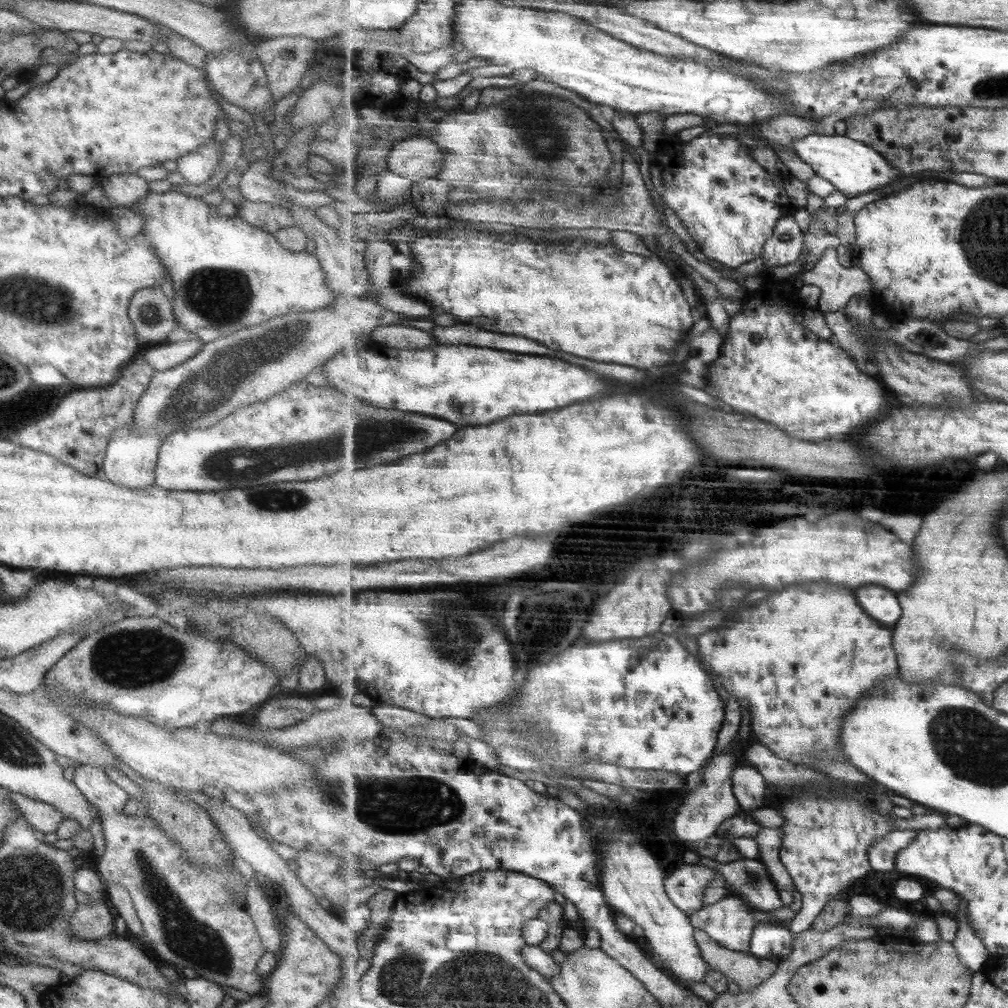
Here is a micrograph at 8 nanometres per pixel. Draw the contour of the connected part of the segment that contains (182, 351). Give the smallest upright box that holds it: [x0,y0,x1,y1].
[143,341,204,371]

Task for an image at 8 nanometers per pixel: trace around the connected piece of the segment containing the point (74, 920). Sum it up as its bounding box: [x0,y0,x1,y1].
[71,895,115,941]

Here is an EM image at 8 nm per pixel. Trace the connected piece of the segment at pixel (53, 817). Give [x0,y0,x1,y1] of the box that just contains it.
[8,790,64,834]

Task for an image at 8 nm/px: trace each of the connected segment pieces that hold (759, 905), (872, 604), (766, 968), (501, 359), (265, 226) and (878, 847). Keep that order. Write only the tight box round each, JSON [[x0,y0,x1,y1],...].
[[720,860,784,912],[856,585,905,628],[695,928,780,991],[323,343,604,426],[237,199,293,233],[869,829,917,872]]

